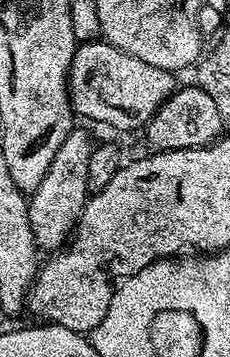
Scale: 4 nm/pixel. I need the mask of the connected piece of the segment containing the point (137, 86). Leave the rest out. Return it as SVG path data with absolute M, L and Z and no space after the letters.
M103 39L86 41L76 46L76 54L68 72L68 98L72 100L72 111L77 118L85 117L88 121L101 121L112 129L143 130L161 103L171 93L176 92L178 88L176 77L175 72L162 67L150 67L150 63L142 63L142 59L126 55L126 51L109 45Z

